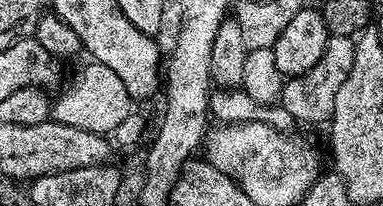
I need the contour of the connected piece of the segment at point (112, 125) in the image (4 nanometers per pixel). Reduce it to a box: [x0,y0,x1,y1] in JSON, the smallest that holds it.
[50,61,134,136]

